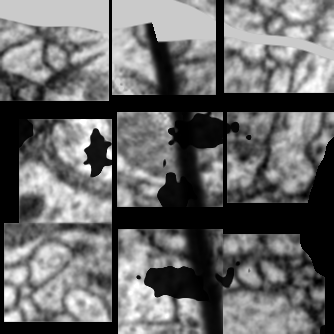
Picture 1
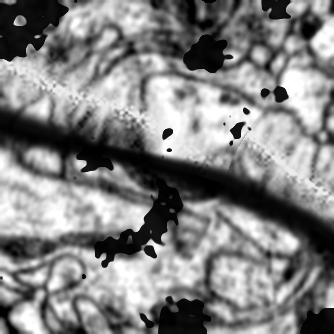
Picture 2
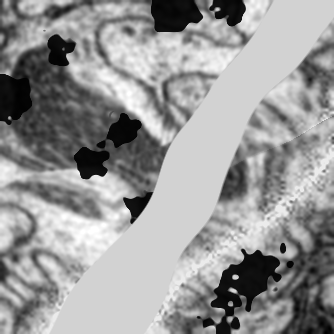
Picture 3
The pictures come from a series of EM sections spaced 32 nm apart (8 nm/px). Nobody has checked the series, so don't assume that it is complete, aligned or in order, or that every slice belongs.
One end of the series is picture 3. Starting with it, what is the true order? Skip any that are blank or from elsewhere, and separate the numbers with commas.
3, 2, 1

